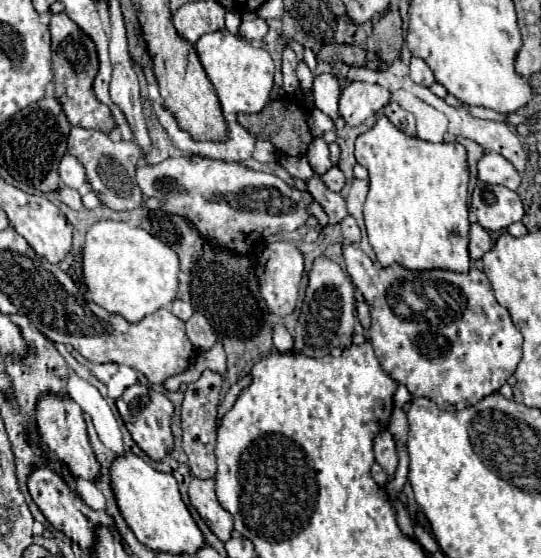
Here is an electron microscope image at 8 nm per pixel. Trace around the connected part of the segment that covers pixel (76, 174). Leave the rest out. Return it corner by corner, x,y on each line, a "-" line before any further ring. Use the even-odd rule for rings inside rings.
64,153
60,167
58,167
58,173
60,173
60,179
72,189
78,189
86,179
84,165
72,153

